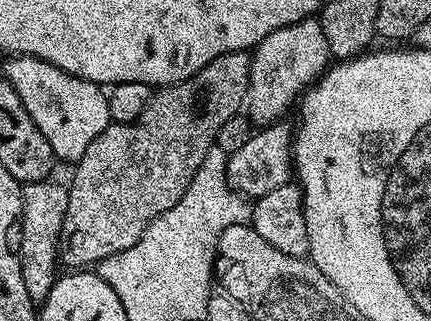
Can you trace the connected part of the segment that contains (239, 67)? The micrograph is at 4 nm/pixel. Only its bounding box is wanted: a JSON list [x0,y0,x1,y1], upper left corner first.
[59,51,251,269]

